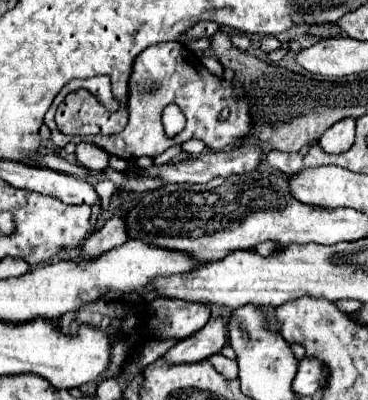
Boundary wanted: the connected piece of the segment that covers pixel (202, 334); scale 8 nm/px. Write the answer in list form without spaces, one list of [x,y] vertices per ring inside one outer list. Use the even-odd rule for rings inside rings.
[[[220,315],[216,319],[210,319],[204,329],[200,329],[196,335],[190,335],[188,339],[182,339],[174,347],[166,351],[162,357],[170,365],[184,365],[184,363],[198,363],[206,357],[218,353],[226,343],[226,317]]]

